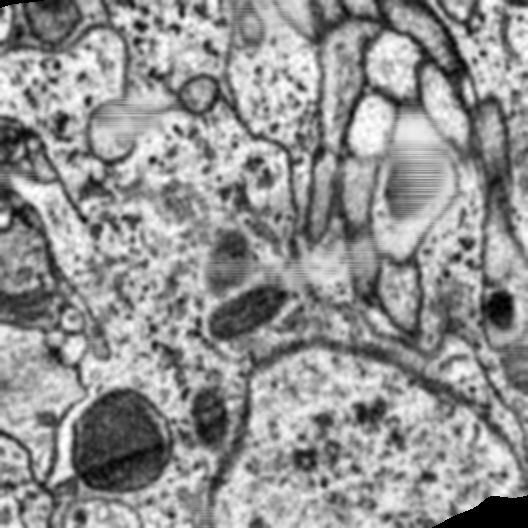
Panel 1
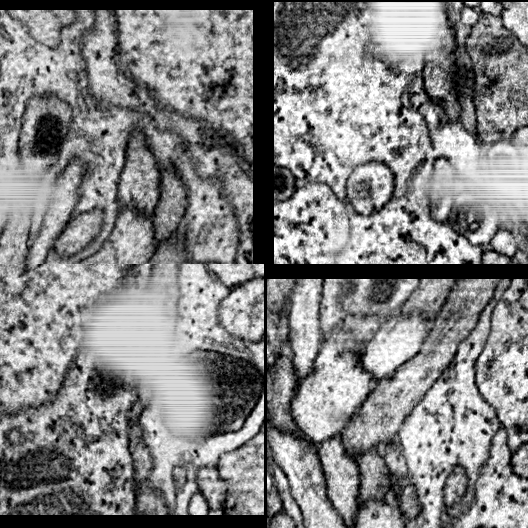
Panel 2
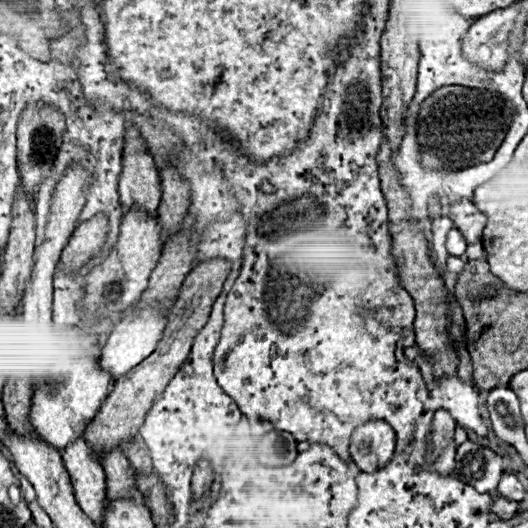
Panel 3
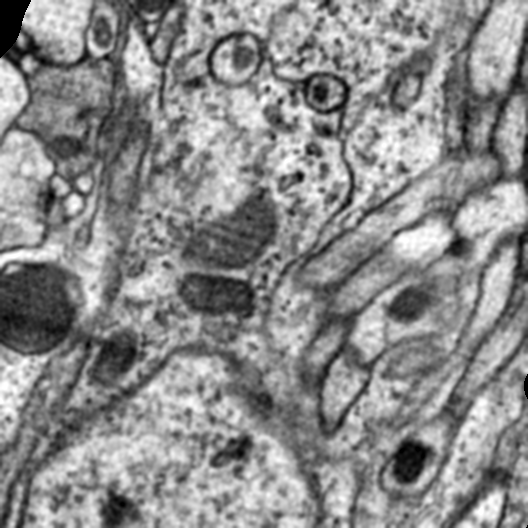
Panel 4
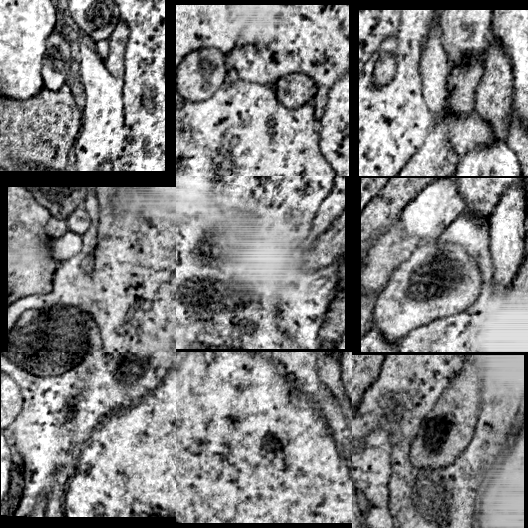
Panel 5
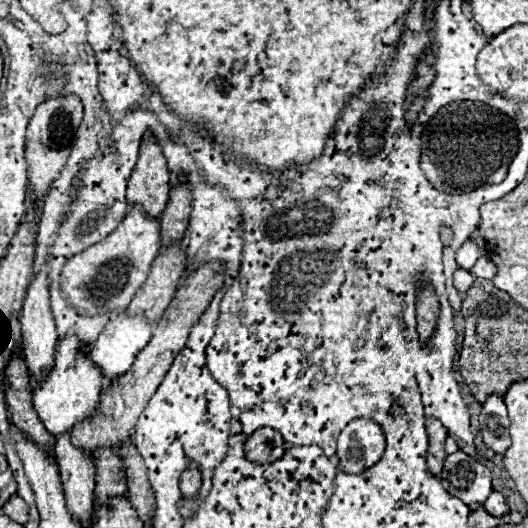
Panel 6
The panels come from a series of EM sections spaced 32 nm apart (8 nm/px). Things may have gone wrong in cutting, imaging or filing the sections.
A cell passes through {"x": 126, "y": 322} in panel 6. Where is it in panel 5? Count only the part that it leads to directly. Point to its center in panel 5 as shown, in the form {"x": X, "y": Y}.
{"x": 437, "y": 204}

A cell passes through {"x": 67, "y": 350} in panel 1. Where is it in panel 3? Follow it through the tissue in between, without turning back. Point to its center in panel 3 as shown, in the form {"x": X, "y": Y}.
{"x": 456, "y": 246}

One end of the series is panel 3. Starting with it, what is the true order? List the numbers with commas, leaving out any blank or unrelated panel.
3, 2, 4, 6, 5, 1

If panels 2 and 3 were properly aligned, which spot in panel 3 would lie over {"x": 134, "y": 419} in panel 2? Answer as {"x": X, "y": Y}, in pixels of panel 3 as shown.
{"x": 384, "y": 160}

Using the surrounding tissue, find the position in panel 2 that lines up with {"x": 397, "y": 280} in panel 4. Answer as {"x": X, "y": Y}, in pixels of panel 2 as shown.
{"x": 401, "y": 308}

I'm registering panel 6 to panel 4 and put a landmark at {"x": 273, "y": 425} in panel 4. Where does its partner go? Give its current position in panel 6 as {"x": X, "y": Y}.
{"x": 201, "y": 115}

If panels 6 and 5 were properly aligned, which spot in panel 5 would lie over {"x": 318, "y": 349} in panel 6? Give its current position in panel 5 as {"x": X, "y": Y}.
{"x": 224, "y": 175}

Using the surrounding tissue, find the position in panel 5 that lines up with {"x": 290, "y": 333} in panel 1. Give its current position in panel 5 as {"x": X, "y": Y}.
{"x": 242, "y": 333}

